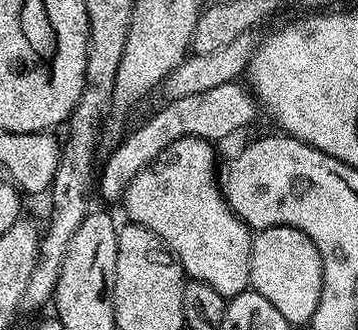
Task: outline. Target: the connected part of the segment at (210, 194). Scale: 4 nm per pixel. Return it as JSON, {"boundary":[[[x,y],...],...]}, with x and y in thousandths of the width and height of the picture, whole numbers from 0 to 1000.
{"boundary":[[[508,418],[472,436],[472,448],[461,448],[461,461],[450,461],[425,500],[372,533],[338,603],[338,624],[374,682],[416,691],[416,703],[427,703],[466,742],[469,758],[508,800],[511,827],[525,845],[584,861],[606,873],[623,903],[642,909],[693,876],[701,852],[696,788],[707,709],[645,639],[645,624],[623,597],[606,503],[601,515],[601,455],[603,445],[570,418]]]}

